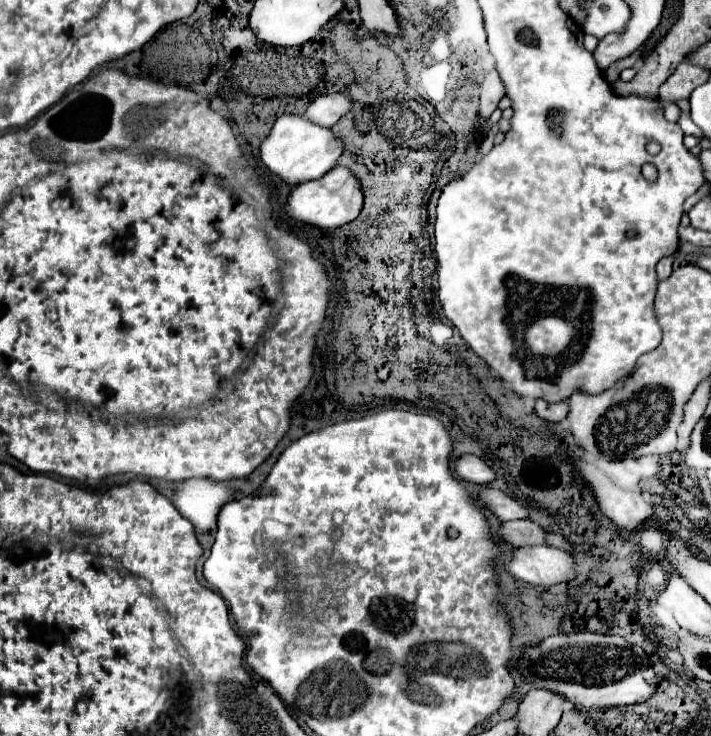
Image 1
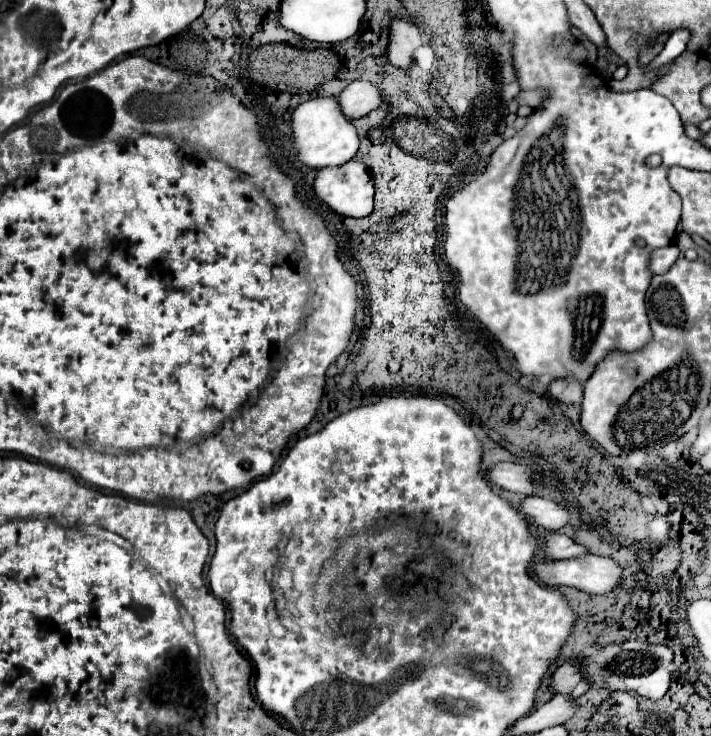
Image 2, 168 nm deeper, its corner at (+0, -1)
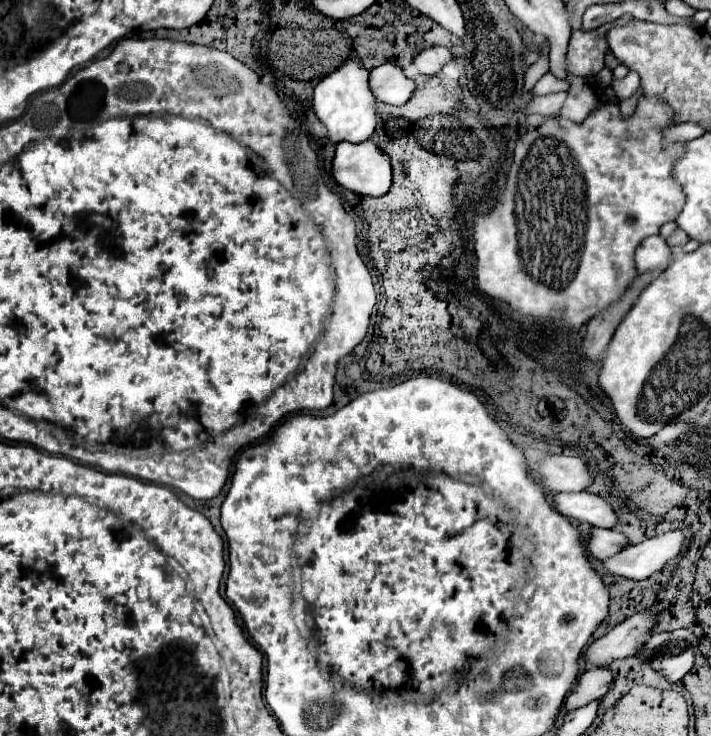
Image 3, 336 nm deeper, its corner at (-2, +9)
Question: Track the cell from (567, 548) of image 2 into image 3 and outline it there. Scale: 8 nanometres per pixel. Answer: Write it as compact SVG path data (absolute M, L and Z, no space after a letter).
M592 528L590 538L586 540L588 554L598 560L608 558L610 554L616 554L618 550L622 550L622 546L626 546L624 534L614 532L614 530L606 530L606 528Z

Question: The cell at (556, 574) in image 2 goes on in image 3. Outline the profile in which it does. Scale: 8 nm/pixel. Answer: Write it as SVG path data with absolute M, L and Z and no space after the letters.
M666 532L640 544L630 544L614 556L602 560L602 568L610 576L622 576L628 580L644 580L650 574L662 570L666 562L676 558L682 550L684 534Z

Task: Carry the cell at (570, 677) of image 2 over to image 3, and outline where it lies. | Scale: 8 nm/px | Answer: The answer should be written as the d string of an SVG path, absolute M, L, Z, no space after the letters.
M642 612L632 618L626 618L618 626L614 626L608 634L594 640L586 652L584 662L590 668L610 666L616 658L626 658L636 654L644 646L644 638L654 624L652 612Z

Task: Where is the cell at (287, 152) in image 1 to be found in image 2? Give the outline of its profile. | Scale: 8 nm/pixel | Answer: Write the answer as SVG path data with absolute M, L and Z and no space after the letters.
M318 96L318 98L312 98L304 104L300 104L294 110L292 146L294 146L292 158L300 160L302 164L306 164L314 170L320 170L326 166L344 164L350 158L354 158L360 148L360 140L358 140L358 132L356 132L356 126L352 124L352 120L348 116L344 116L344 112L340 112L338 96Z

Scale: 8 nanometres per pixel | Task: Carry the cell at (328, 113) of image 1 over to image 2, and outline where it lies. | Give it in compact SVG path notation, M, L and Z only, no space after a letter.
M358 80L358 82L352 82L350 86L346 86L340 94L340 106L342 106L342 112L346 116L352 116L352 118L362 118L366 116L368 112L380 108L386 100L384 92L372 84L372 82L366 82L366 80Z

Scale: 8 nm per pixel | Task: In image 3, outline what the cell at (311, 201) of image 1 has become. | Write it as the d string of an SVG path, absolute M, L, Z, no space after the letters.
M366 140L360 144L340 142L336 146L336 154L332 160L332 176L338 182L338 186L342 186L358 196L382 196L388 192L388 188L392 184L390 160L386 158L386 154L382 154L382 150L372 140Z

